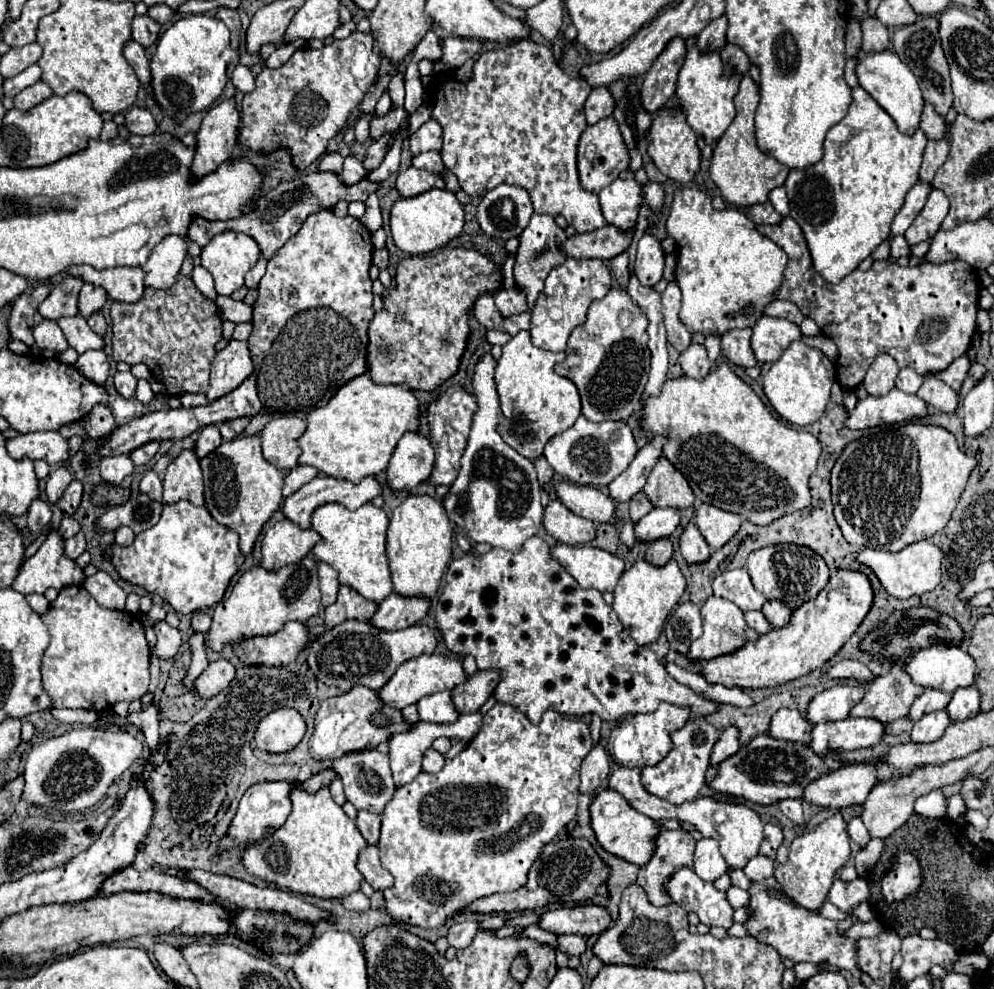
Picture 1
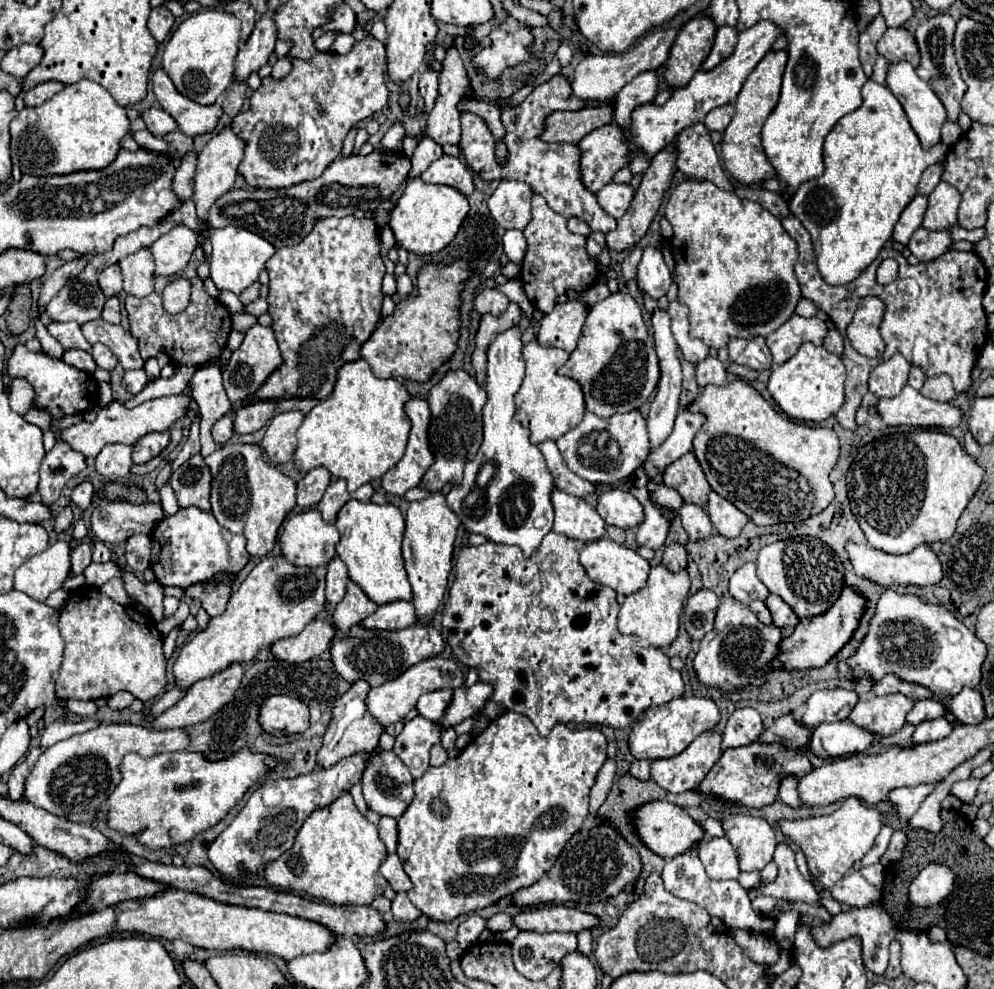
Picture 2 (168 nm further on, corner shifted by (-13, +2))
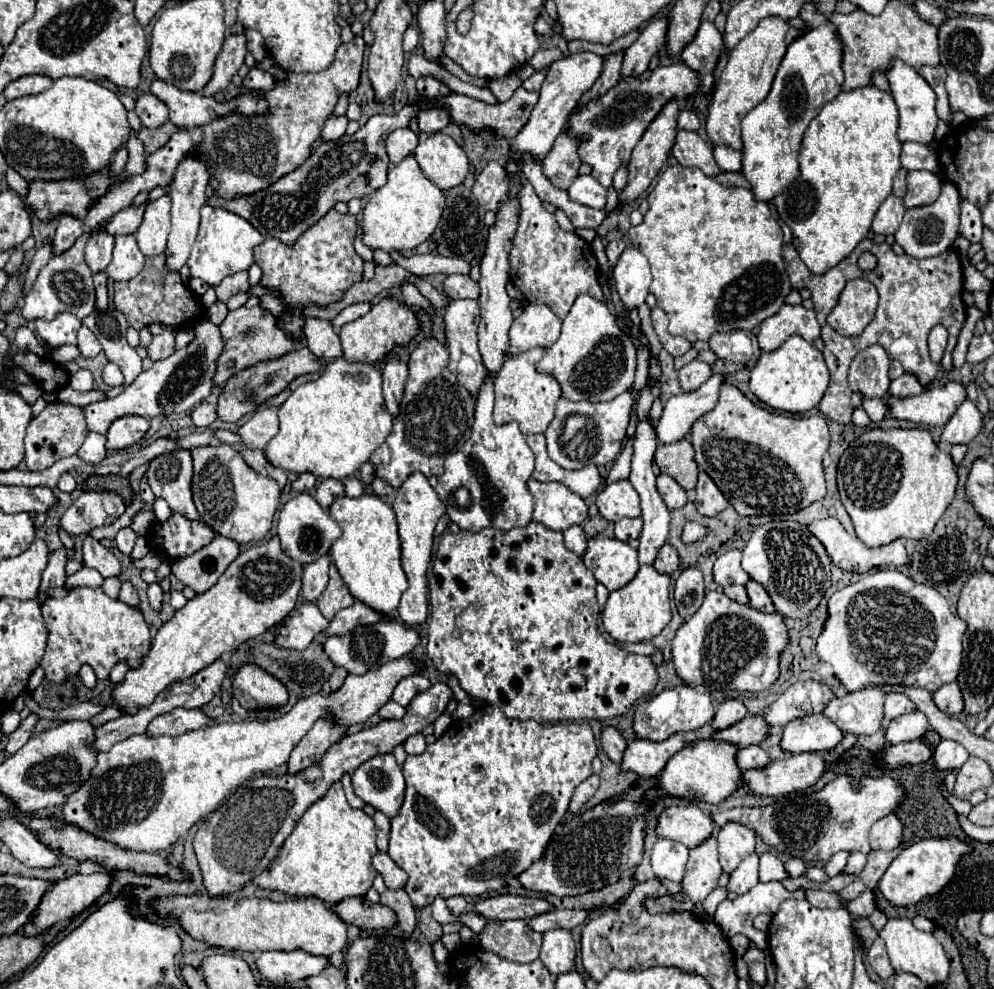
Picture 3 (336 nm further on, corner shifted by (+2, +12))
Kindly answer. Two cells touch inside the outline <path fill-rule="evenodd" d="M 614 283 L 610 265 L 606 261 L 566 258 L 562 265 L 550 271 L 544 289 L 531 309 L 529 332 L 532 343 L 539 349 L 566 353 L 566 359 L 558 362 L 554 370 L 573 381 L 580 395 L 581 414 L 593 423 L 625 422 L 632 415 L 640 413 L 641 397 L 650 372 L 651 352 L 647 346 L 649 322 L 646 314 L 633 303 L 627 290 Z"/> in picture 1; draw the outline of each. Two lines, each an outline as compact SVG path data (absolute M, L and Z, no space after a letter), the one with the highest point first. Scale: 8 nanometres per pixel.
M566 258L546 278L544 289L531 309L529 332L532 343L550 352L565 352L572 331L585 323L590 304L606 296L615 281L606 261Z
M614 284L603 299L590 304L585 323L572 331L565 349L566 359L558 362L554 370L558 375L573 381L580 395L581 414L589 421L593 421L593 423L602 423L602 421L625 422L632 415L640 413L641 397L645 391L651 362L651 352L647 346L649 341L648 324L646 314L643 314L639 305L633 303L627 290Z

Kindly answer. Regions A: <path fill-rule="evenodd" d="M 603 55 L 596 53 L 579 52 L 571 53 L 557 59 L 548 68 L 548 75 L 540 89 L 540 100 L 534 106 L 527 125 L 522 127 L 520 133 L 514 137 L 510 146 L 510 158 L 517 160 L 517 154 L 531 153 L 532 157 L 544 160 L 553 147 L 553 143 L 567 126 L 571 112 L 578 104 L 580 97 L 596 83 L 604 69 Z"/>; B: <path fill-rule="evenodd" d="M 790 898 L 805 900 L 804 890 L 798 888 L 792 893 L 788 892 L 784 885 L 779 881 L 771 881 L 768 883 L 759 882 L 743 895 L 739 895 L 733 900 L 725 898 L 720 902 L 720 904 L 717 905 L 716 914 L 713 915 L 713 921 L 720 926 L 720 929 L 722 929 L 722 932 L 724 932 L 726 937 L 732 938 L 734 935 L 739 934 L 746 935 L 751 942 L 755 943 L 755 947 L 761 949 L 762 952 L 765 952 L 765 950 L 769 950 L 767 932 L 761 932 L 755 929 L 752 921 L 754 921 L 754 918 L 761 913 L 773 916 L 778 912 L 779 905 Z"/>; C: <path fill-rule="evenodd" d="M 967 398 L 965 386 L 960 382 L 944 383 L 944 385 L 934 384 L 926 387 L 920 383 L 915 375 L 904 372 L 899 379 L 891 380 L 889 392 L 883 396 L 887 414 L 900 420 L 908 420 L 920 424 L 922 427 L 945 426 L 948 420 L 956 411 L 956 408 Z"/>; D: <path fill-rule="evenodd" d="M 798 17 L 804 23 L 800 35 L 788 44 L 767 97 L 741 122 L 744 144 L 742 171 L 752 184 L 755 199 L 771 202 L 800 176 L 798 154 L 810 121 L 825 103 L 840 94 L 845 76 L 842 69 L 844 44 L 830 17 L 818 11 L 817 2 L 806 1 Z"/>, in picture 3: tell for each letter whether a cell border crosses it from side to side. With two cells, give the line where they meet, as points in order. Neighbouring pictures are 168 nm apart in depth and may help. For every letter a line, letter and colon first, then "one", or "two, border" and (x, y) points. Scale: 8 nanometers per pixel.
A: one
B: one
C: two, border (926, 387), (919, 394), (903, 397), (895, 396), (888, 392)
D: one

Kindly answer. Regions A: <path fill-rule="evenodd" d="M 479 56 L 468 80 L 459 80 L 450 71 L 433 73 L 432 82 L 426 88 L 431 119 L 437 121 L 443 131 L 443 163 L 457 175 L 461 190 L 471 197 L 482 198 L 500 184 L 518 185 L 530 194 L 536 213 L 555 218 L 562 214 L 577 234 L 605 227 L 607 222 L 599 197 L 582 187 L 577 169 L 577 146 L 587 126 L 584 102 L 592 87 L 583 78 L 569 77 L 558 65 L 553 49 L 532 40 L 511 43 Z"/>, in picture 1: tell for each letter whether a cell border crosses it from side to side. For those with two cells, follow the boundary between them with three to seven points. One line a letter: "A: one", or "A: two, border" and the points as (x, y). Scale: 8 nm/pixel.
A: one

